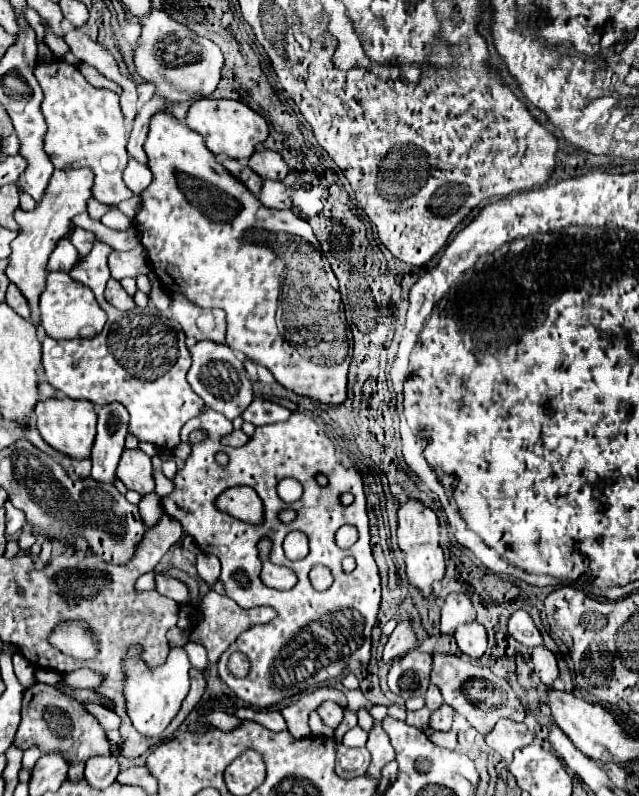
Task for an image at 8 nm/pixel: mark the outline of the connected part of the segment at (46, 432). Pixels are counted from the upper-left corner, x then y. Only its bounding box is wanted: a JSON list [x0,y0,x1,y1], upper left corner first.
[34,397,96,459]

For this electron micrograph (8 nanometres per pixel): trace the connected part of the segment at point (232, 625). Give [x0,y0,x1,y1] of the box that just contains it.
[191,589,276,665]

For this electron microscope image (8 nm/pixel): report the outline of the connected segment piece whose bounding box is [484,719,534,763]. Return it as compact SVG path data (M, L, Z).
M500 719L494 729L484 737L486 745L494 749L506 763L510 763L512 753L516 749L522 749L530 745L534 739L534 733L528 731L526 723L514 723L510 719Z

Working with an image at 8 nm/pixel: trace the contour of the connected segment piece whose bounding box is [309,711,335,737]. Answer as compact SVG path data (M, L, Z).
M316 711L312 712L309 718L309 727L313 735L318 737L330 737L334 734L334 729L326 726Z

